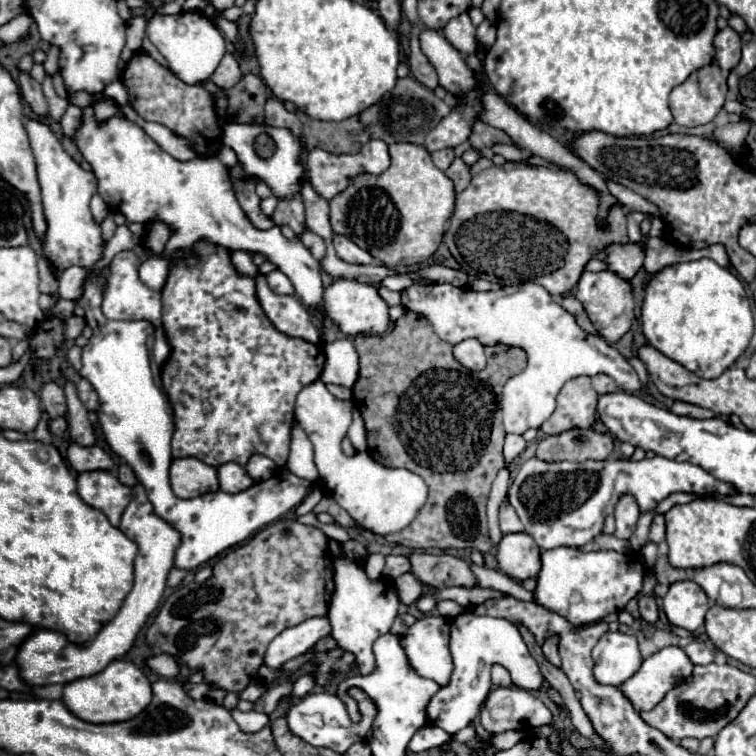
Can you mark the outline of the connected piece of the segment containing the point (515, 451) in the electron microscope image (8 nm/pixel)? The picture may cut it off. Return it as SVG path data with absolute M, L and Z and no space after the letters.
M507 435L505 437L505 449L503 449L505 461L511 463L521 451L525 451L525 447L527 447L527 441L521 435Z

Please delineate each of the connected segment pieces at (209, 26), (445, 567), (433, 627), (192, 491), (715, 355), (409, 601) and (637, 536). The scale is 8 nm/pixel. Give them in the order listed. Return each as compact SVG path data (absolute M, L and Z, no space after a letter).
M181 11L177 15L155 13L147 23L147 37L167 59L171 73L187 85L201 85L211 79L225 55L225 39L215 21L199 11Z
M411 555L411 573L429 587L473 587L477 583L469 563L453 555Z
M425 615L409 627L409 631L401 637L401 647L405 649L407 661L413 671L421 677L433 679L439 685L447 685L453 671L453 661L449 651L450 623L445 617Z
M193 457L173 459L171 487L173 487L175 495L183 497L183 499L213 493L219 489L217 469L199 459L193 459Z
M711 259L669 265L645 289L641 329L647 343L703 379L715 379L747 349L753 335L751 305L741 281Z
M405 573L405 575L397 577L393 581L393 585L397 589L397 595L399 595L401 603L405 603L405 605L413 605L423 595L423 585L411 573Z
M641 513L639 521L637 521L637 527L629 539L629 545L633 551L641 551L641 547L647 543L649 539L649 525L651 525L651 519L653 519L653 513Z

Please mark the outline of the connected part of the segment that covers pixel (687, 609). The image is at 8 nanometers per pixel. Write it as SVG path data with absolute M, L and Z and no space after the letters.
M679 581L673 583L663 597L663 609L673 625L695 631L705 623L709 597L695 585L695 581Z

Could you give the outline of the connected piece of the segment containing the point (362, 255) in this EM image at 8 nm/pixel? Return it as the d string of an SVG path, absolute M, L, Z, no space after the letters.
M333 235L333 245L335 245L337 255L347 263L357 263L357 265L373 265L375 263L375 259L367 251L359 249L351 239L347 239L343 235Z

